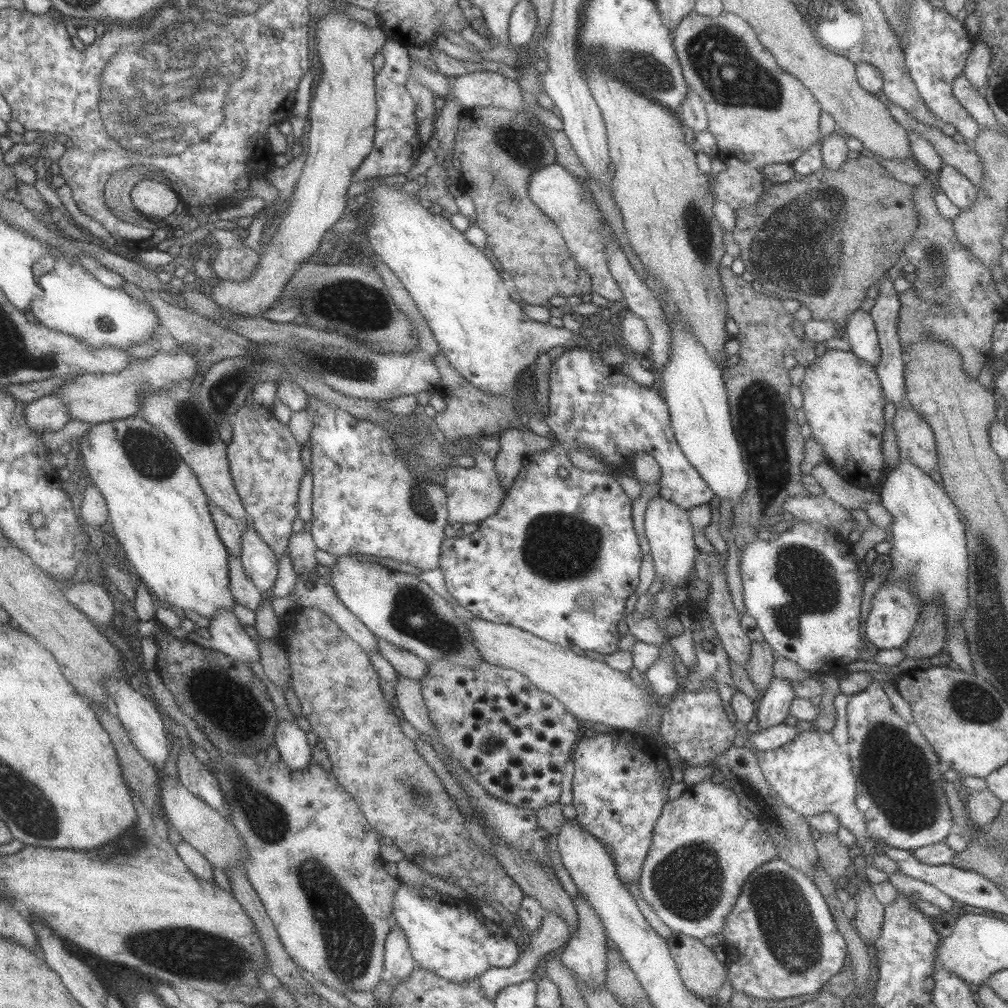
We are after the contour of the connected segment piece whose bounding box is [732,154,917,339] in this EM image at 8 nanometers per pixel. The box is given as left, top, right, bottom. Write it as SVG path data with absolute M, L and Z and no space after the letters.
M859 154L856 159L847 159L837 170L827 170L819 168L817 172L802 176L799 181L795 179L788 180L784 183L775 183L770 187L764 187L763 199L753 209L742 209L735 211L735 228L732 231L732 238L739 246L739 258L745 266L745 271L750 273L755 281L761 284L761 291L770 296L776 296L778 299L793 299L799 301L799 304L810 310L810 320L813 321L833 321L836 324L836 338L845 339L843 329L846 327L849 315L856 311L863 298L867 296L867 288L876 284L888 269L890 269L898 260L902 259L903 247L905 247L912 238L912 232L916 230L917 220L912 204L912 195L915 186L905 182L899 182L887 172L874 156L871 158Z

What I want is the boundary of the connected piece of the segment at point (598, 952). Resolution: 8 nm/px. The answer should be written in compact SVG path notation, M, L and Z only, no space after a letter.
M577 890L577 895L571 896L575 911L577 911L577 930L570 935L566 942L565 950L561 954L560 961L565 968L569 969L575 978L583 981L589 987L605 986L605 956L607 932L601 924L599 916L591 908L591 904L585 900L583 894Z

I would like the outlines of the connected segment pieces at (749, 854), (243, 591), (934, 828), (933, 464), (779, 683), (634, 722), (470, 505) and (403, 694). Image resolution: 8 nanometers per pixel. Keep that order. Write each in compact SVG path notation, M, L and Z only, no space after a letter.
M705 779L686 785L677 798L665 802L661 815L653 826L651 846L641 866L638 888L645 902L671 931L696 939L712 935L719 937L725 916L731 912L747 876L757 866L773 858L777 859L775 843L749 810L739 805L735 793L730 788Z
M227 554L227 577L229 577L229 592L233 600L255 611L263 603L264 593L255 588L251 579L244 572L239 557Z
M874 680L864 690L848 697L846 709L846 729L849 739L844 751L851 761L851 770L855 776L854 804L866 819L865 828L872 846L882 842L893 848L913 851L943 841L954 830L945 792L940 784L944 781L943 766L932 747L920 734L917 725L905 723L893 711L892 705L881 688L881 683Z
M897 408L891 427L897 439L898 459L915 463L927 475L938 468L934 434L920 413Z
M773 677L768 688L763 691L760 701L755 703L755 718L759 730L783 723L795 698L788 680Z
M477 617L465 620L465 625L483 662L519 672L538 690L552 694L577 721L632 731L637 736L643 736L643 733L635 730L645 725L649 730L647 737L658 732L663 710L647 688L636 686L628 678L628 672L612 670L604 662L577 655L570 649L544 641L515 626L487 622Z
M474 448L470 454L473 456L473 466L453 466L443 470L444 482L441 485L447 496L447 522L449 524L452 522L460 522L461 524L476 523L491 516L501 506L503 496L506 494L497 479L494 459L489 458L479 448Z
M398 674L396 686L393 688L395 689L393 706L401 710L403 719L413 726L418 733L434 738L439 742L435 725L428 718L423 698L419 695L420 686Z

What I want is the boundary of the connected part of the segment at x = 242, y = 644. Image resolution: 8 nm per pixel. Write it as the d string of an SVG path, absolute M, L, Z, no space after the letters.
M217 610L213 618L209 618L208 631L213 650L219 650L248 666L251 662L259 662L258 641L243 631L243 625L229 610Z

